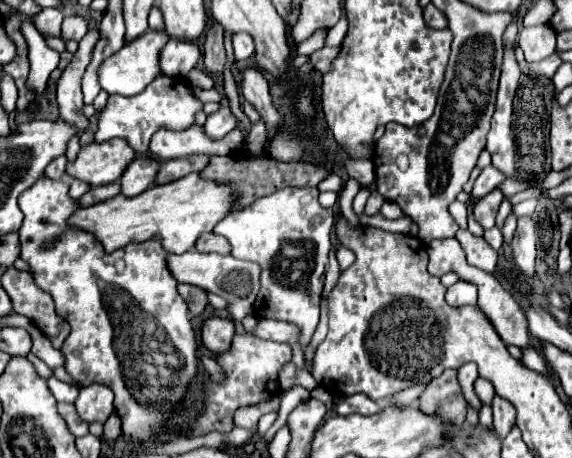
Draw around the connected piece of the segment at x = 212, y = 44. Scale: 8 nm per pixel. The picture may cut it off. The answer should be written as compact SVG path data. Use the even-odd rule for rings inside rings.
M216 21L210 23L206 31L206 41L204 41L204 65L212 75L222 73L224 63L226 63L226 51L224 51L224 37L222 37L220 25Z

